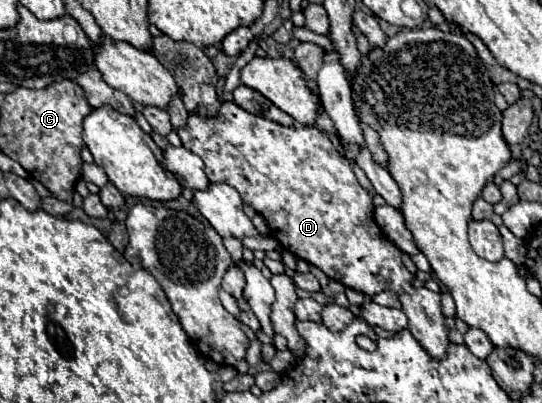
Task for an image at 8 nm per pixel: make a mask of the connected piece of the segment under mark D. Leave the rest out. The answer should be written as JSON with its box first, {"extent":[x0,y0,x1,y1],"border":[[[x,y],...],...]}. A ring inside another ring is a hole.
{"extent":[176,102,450,360],"border":[[[222,102],[220,112],[214,116],[200,116],[198,112],[190,112],[186,126],[178,128],[176,132],[182,140],[182,146],[204,160],[208,180],[234,186],[240,192],[242,200],[266,220],[270,234],[280,234],[272,238],[276,238],[284,246],[284,250],[320,268],[328,278],[342,282],[346,288],[358,290],[368,296],[374,296],[382,290],[394,292],[408,316],[408,330],[412,332],[412,336],[436,360],[446,356],[446,344],[450,344],[450,340],[448,328],[444,326],[444,314],[440,312],[440,294],[428,290],[426,286],[414,286],[414,274],[406,270],[402,252],[382,234],[382,230],[374,222],[372,196],[358,184],[352,168],[334,148],[328,134],[320,132],[316,126],[286,128],[278,122],[246,112],[236,102]]]}

